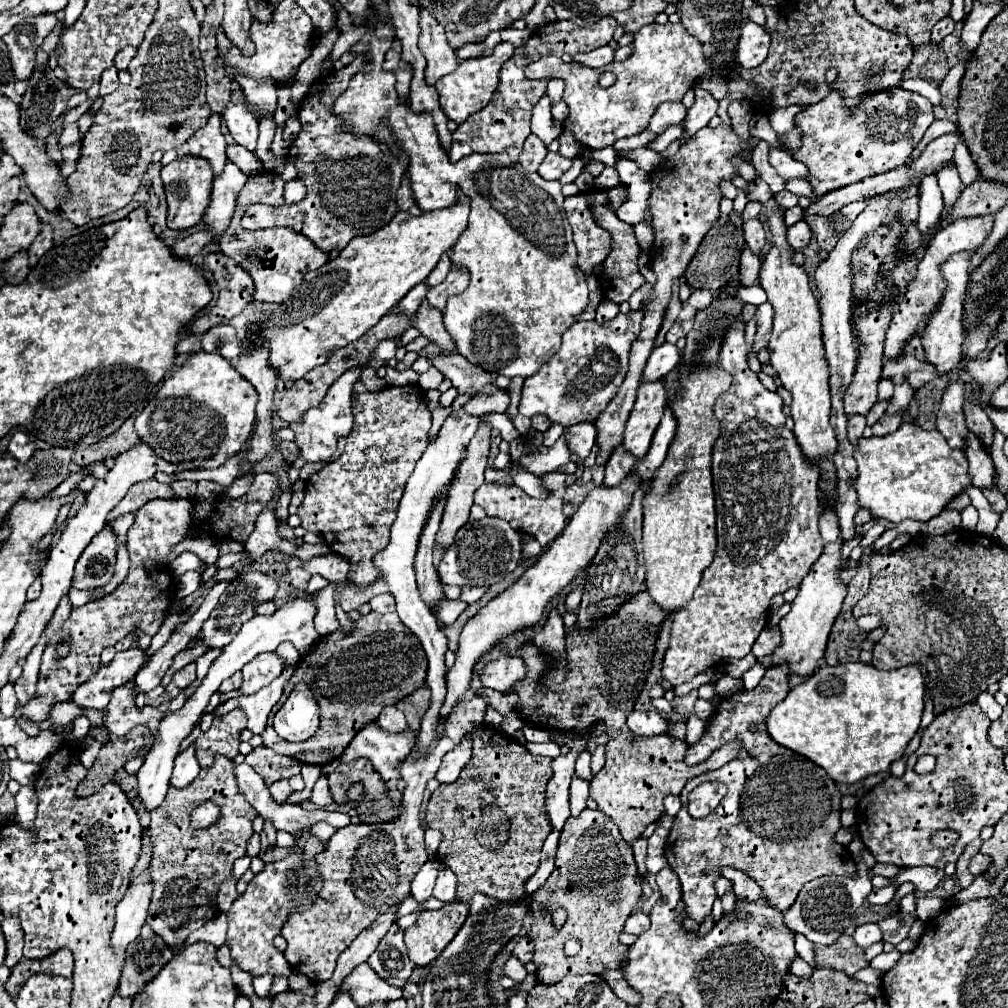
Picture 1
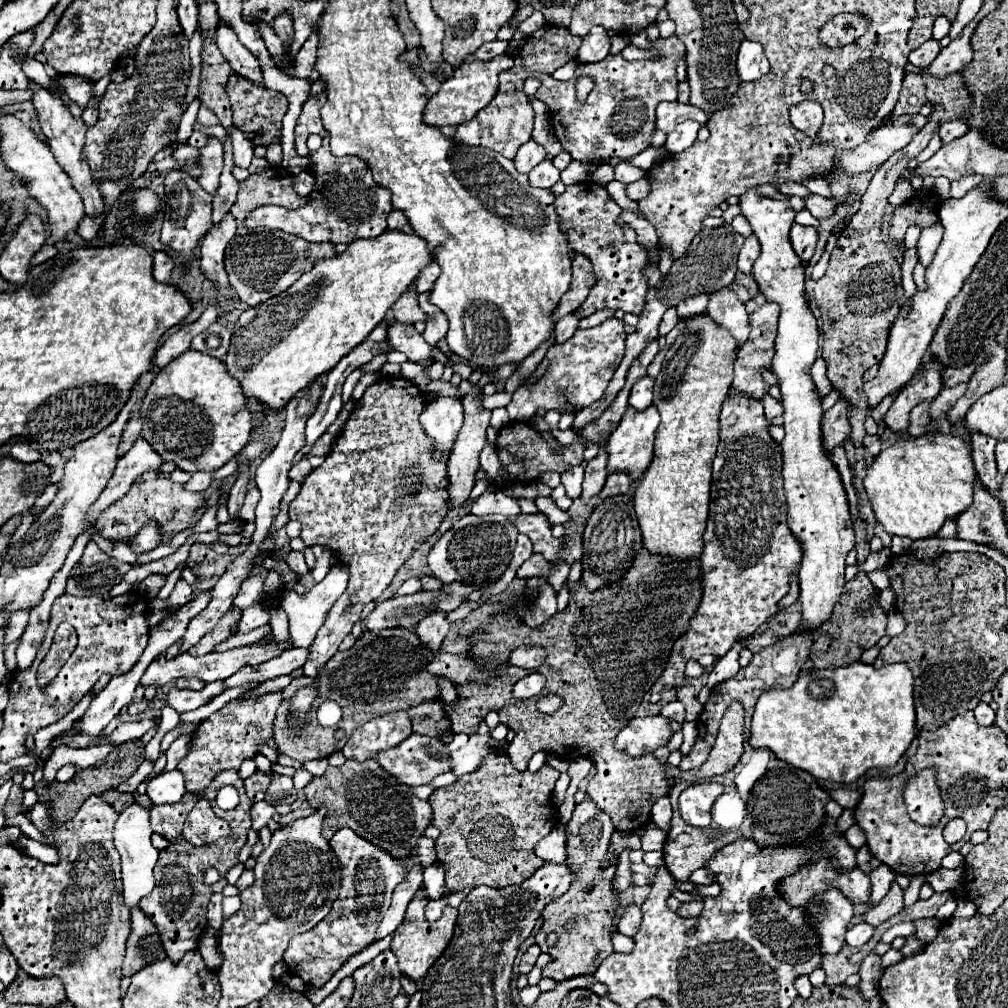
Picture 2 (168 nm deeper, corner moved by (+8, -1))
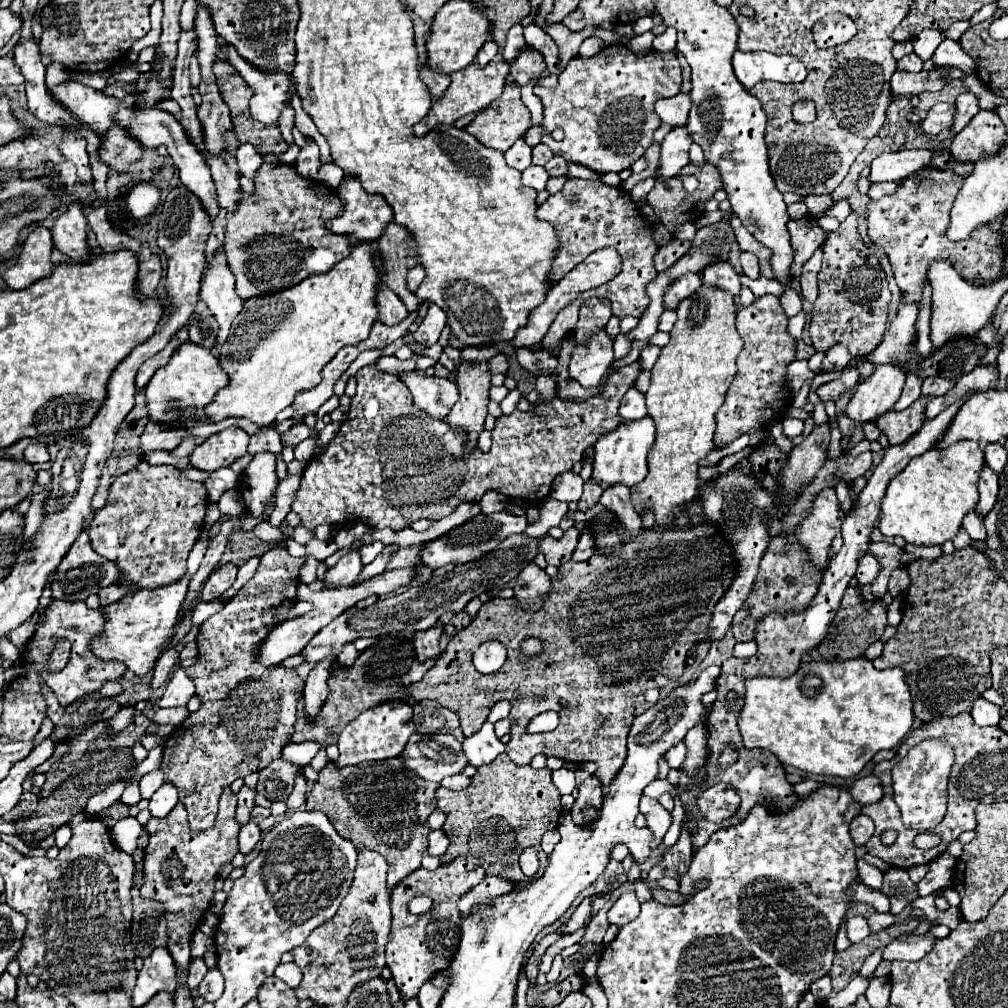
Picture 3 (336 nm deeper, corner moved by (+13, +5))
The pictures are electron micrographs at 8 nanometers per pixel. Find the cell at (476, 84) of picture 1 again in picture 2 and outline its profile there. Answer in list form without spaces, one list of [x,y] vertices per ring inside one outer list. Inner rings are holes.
[[[500,55],[492,61],[470,61],[462,63],[462,67],[454,69],[454,75],[444,79],[438,93],[430,97],[424,109],[424,123],[444,127],[444,125],[460,125],[472,119],[480,109],[484,109],[498,91],[498,73],[510,69],[514,65],[512,55]]]

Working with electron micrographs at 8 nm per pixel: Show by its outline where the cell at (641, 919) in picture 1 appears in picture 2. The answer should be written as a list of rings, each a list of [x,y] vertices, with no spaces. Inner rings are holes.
[[[630,905],[622,913],[616,929],[626,937],[634,937],[638,933],[638,929],[640,929],[640,923],[642,923],[642,911],[636,905]]]

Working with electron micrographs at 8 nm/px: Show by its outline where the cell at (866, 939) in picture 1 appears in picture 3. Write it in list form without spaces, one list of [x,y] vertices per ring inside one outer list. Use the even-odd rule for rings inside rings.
[[[849,917],[845,921],[845,929],[847,929],[847,937],[851,943],[859,943],[871,933],[865,917]]]

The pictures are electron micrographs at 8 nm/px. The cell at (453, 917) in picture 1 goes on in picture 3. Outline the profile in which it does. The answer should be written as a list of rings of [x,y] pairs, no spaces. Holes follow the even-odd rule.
[[[455,857],[451,863],[447,865],[441,865],[439,869],[435,871],[427,871],[423,867],[419,867],[415,873],[411,873],[409,877],[405,877],[399,885],[395,885],[395,889],[391,891],[391,911],[393,911],[393,927],[391,927],[391,935],[389,935],[389,943],[387,943],[387,949],[385,949],[385,961],[387,961],[387,967],[391,969],[393,973],[393,979],[395,979],[395,985],[401,993],[401,999],[407,1001],[407,999],[413,999],[417,997],[421,985],[425,981],[429,981],[435,973],[443,971],[449,967],[451,963],[451,957],[455,957],[455,949],[459,949],[459,941],[461,941],[461,913],[459,913],[459,907],[457,903],[453,903],[455,899],[455,889],[447,887],[447,883],[459,883],[459,897],[467,891],[471,891],[479,881],[483,881],[485,877],[485,871],[467,861],[465,857]],[[417,895],[429,895],[433,899],[433,907],[425,913],[425,915],[411,915],[409,909],[407,909],[407,903],[417,897]]]

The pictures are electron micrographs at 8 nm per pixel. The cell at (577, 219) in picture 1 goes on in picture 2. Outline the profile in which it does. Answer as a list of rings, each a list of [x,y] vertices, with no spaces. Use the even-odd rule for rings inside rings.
[[[574,255],[572,259],[572,285],[568,289],[568,293],[560,299],[554,317],[560,319],[572,311],[576,311],[584,299],[588,297],[590,287],[594,285],[594,271],[592,271],[592,263],[590,259],[584,259],[584,255]]]

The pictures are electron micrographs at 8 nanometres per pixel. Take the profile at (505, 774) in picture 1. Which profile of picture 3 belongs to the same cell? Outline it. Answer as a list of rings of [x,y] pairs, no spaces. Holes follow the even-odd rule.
[[[501,753],[493,763],[479,767],[473,783],[465,791],[449,791],[445,787],[437,789],[437,807],[447,813],[447,821],[443,825],[443,833],[449,837],[451,845],[447,853],[441,857],[441,863],[449,863],[455,857],[463,855],[465,859],[481,865],[487,875],[505,877],[515,883],[529,881],[519,869],[519,855],[525,847],[535,847],[539,851],[539,871],[533,879],[539,879],[547,867],[547,855],[541,851],[541,837],[549,829],[557,829],[561,817],[561,795],[551,781],[551,769],[533,769],[531,765],[515,765],[507,753]]]

